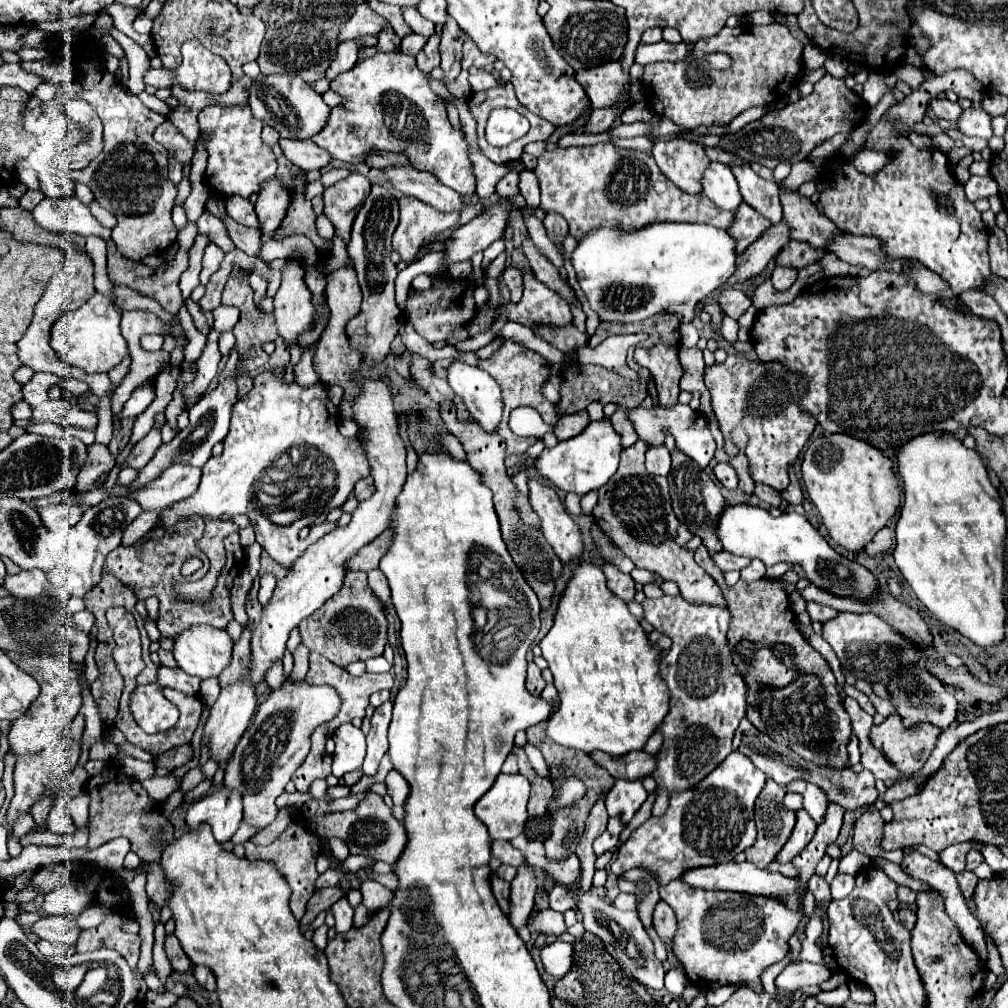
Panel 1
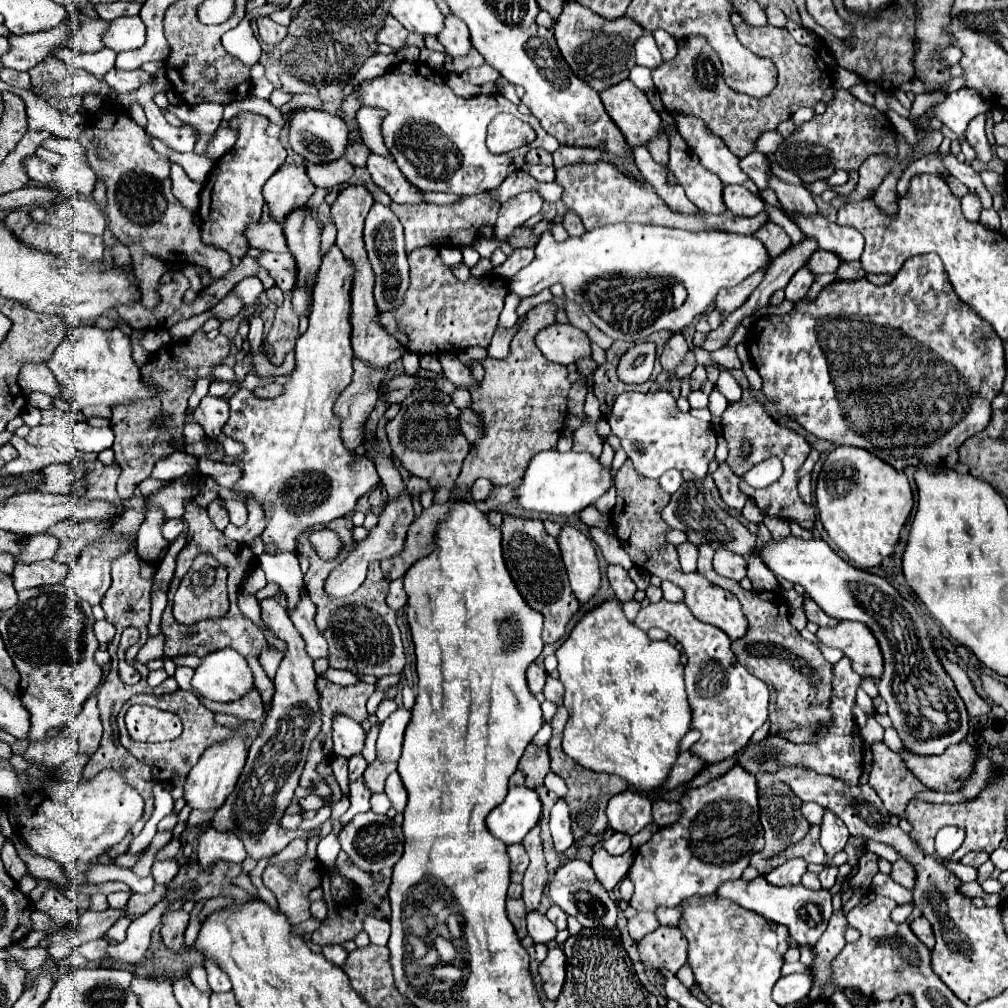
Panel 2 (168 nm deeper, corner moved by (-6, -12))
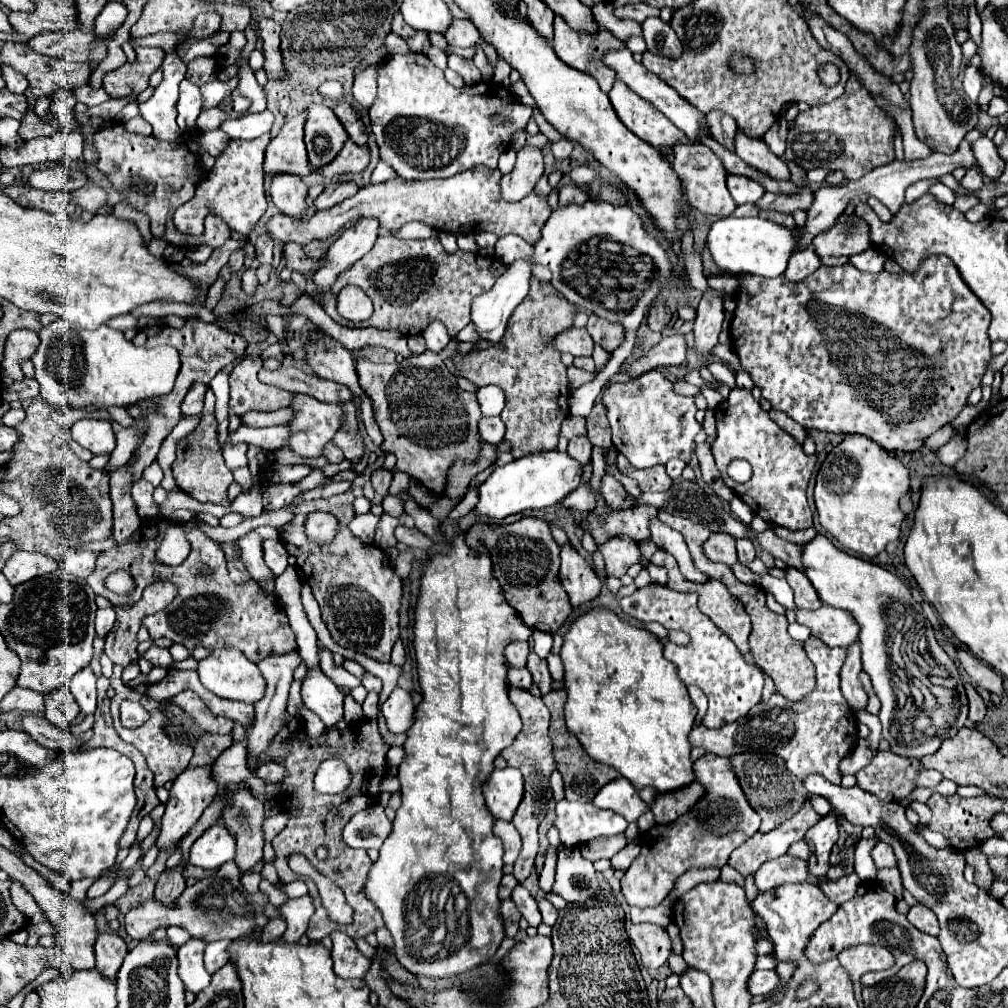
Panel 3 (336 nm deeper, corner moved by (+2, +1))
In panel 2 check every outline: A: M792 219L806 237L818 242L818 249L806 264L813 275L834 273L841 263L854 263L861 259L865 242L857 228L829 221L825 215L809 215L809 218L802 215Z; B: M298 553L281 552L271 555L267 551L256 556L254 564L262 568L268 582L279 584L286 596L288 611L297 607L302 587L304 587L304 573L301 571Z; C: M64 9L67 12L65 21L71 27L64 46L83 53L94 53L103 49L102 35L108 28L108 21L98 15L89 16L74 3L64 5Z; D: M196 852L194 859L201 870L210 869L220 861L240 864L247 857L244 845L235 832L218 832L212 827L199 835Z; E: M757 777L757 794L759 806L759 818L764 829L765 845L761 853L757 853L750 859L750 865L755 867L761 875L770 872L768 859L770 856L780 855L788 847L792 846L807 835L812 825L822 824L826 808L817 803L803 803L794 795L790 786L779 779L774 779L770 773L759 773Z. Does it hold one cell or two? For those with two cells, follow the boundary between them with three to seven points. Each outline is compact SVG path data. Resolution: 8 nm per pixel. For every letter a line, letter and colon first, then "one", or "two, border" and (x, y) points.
A: two, border (818, 249), (822, 248), (831, 251), (842, 262)
B: one
C: one
D: one
E: two, border (803, 803), (800, 806), (800, 814), (811, 825)

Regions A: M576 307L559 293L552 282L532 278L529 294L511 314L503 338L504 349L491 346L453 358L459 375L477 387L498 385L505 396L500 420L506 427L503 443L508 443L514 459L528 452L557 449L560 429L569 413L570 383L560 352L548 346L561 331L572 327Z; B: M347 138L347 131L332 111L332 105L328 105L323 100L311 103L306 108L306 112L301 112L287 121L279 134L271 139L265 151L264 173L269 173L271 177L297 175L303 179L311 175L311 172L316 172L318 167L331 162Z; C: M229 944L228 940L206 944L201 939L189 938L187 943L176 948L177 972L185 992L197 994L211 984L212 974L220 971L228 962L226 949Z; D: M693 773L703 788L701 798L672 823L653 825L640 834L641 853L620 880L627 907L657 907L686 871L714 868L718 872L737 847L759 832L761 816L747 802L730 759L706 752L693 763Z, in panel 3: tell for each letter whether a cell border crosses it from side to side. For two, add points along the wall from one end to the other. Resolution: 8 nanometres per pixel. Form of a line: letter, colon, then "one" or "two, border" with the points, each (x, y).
A: one
B: two, border (306, 112), (303, 126), (303, 141), (312, 171)
C: two, border (206, 944), (203, 950), (203, 964), (211, 974)
D: one

